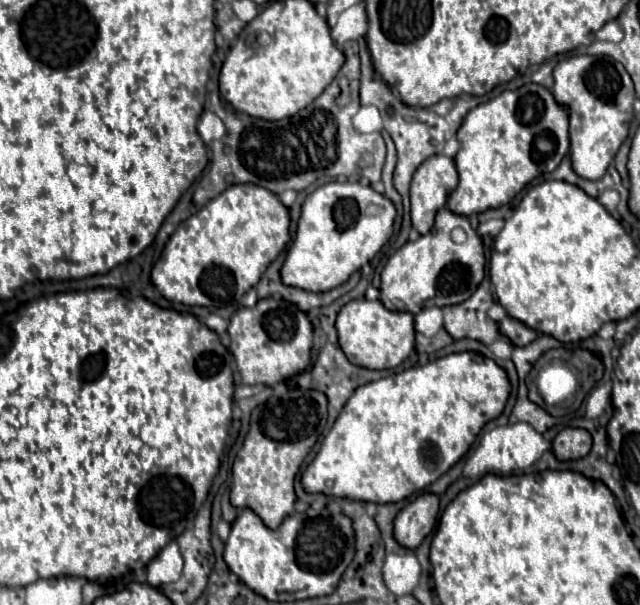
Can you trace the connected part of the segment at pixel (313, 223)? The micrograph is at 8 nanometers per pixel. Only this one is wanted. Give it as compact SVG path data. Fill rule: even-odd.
M326 183L302 205L298 231L282 267L282 281L306 291L330 291L368 263L394 231L394 203L362 183Z

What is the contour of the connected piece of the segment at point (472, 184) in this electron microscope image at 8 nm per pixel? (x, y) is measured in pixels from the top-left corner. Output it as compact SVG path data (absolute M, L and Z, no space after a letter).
M528 83L474 107L456 137L460 151L454 161L460 183L448 199L448 209L456 215L470 217L472 213L506 205L532 179L560 165L570 151L568 107L556 103L550 89Z

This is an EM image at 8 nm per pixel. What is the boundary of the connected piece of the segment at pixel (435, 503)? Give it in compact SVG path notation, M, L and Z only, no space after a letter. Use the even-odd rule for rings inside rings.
M422 493L410 501L394 521L396 541L404 547L416 549L432 531L440 511L440 497L436 493Z

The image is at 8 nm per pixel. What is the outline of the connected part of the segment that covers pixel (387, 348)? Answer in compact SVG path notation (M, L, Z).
M356 299L342 307L338 319L338 341L346 357L366 369L392 369L400 365L414 349L414 317L408 311L390 311L382 301Z

